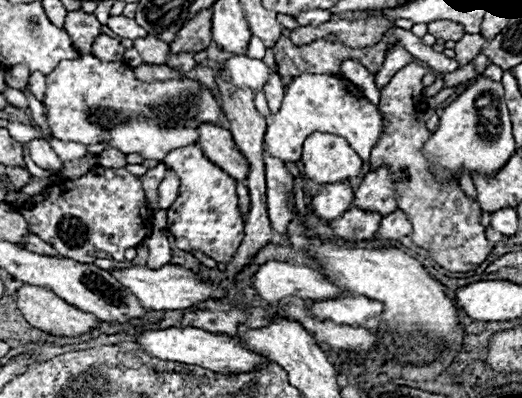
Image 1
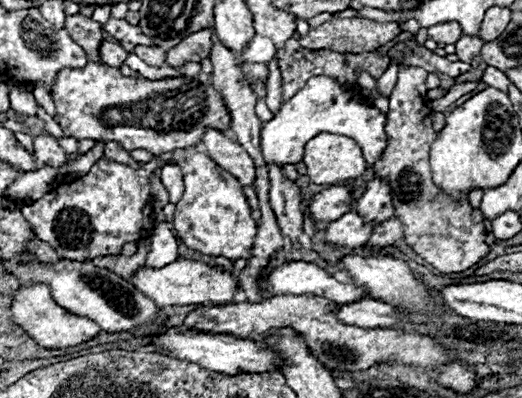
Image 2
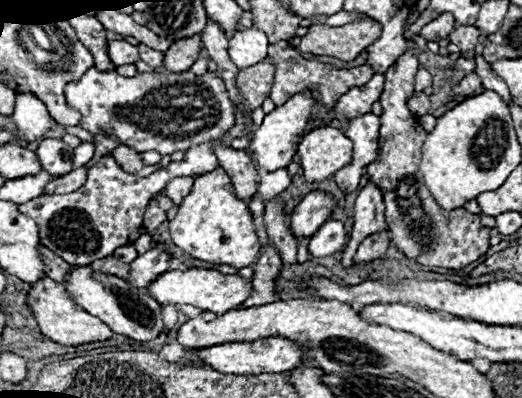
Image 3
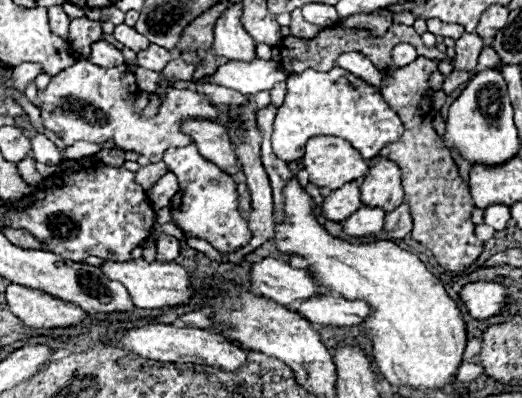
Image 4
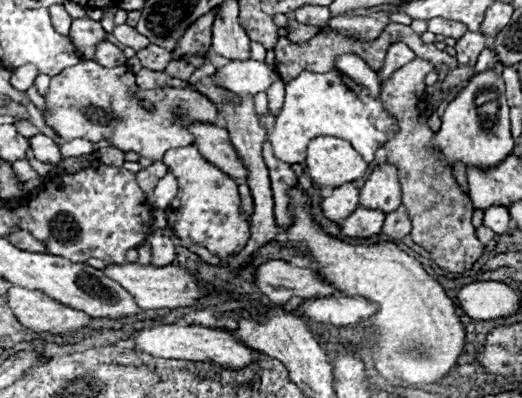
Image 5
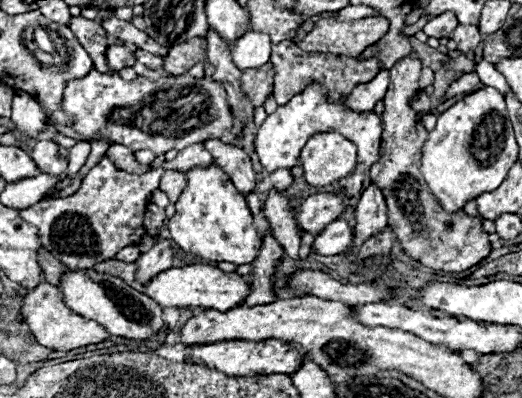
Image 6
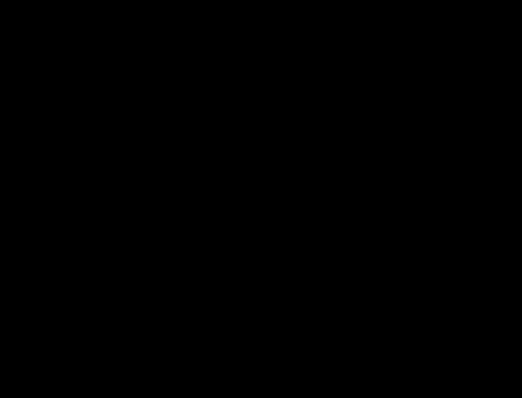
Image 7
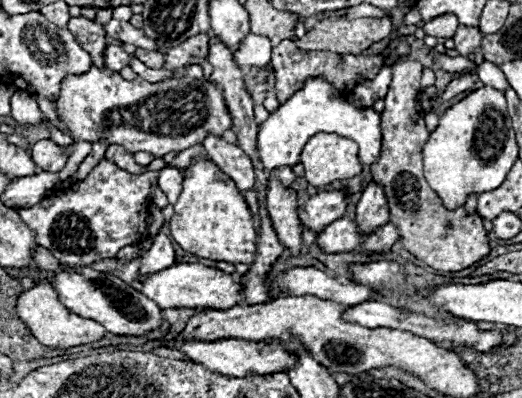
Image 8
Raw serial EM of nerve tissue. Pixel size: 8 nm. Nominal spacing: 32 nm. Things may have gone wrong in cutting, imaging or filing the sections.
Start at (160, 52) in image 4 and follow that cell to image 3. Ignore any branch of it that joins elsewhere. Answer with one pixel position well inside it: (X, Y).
(152, 58)

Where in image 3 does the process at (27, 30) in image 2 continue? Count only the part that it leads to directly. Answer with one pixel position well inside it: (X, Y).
(27, 50)

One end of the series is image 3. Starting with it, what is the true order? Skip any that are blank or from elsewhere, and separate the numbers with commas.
3, 6, 8, 2, 1, 5, 4

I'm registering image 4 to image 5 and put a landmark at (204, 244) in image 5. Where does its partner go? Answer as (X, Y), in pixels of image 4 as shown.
(207, 242)

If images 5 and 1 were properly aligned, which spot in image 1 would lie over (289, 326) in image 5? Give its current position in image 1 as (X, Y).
(288, 328)

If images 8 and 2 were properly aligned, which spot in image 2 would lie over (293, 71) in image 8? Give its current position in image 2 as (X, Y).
(296, 71)

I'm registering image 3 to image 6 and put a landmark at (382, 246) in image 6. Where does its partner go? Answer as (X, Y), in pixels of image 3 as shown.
(380, 244)

